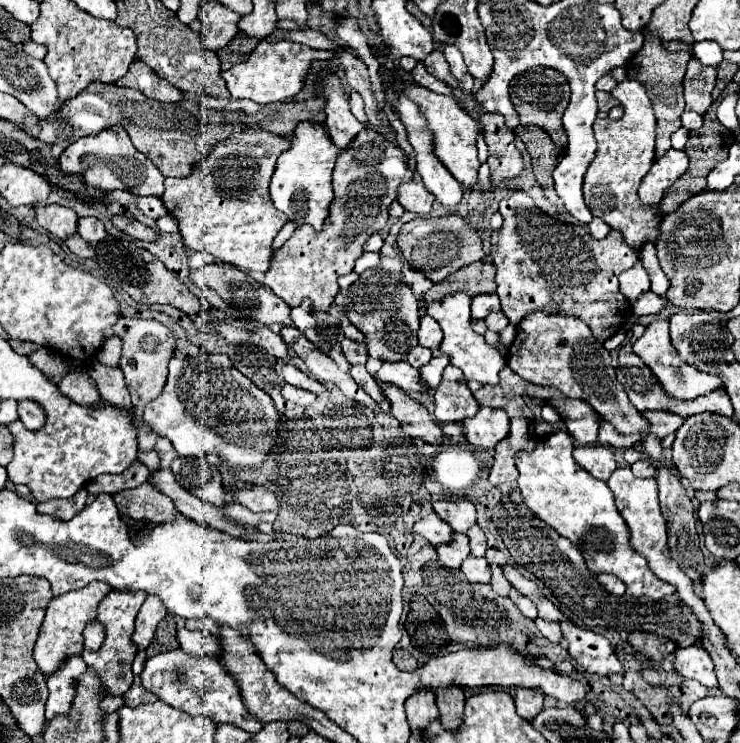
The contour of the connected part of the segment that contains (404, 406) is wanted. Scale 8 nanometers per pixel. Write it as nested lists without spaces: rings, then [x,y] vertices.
[[[384,385],[384,395],[390,401],[390,413],[400,421],[400,427],[410,437],[420,437],[430,445],[442,443],[442,431],[440,425],[428,415],[426,407],[410,399],[404,391],[400,391],[394,385]]]

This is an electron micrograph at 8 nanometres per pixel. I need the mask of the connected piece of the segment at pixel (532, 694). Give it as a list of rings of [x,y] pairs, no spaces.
[[[516,689],[516,711],[520,717],[532,721],[542,711],[544,693],[540,689]]]

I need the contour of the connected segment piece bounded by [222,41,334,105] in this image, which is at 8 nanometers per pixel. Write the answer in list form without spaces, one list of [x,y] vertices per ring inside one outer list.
[[[292,41],[258,43],[244,63],[238,63],[232,69],[222,71],[222,77],[226,79],[232,99],[252,99],[256,103],[266,105],[280,99],[292,99],[304,87],[312,61],[316,59],[330,61],[332,57],[334,57],[332,51],[316,51],[302,43],[292,43]]]

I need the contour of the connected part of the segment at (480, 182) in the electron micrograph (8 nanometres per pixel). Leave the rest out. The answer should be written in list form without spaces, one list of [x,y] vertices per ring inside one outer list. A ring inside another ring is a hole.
[[[482,163],[478,170],[478,179],[474,187],[480,189],[483,193],[488,191],[490,186],[490,169],[487,163]]]

